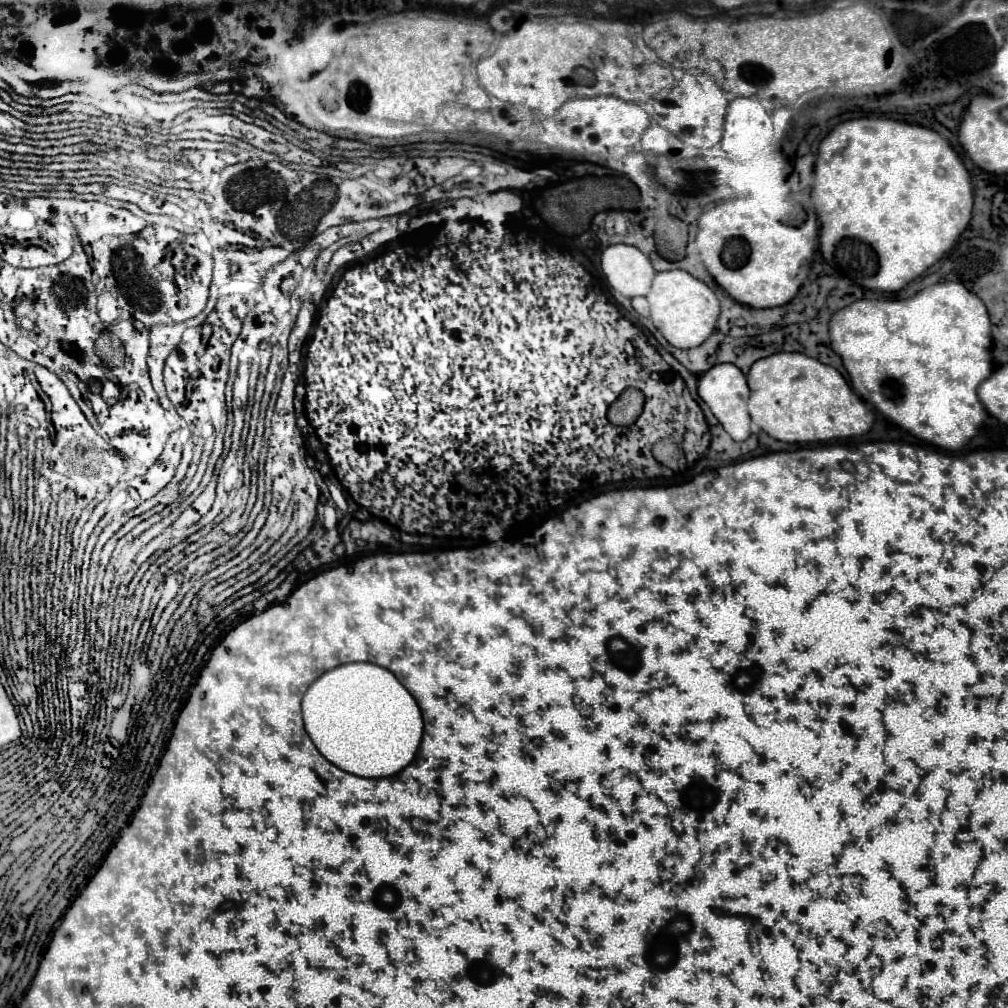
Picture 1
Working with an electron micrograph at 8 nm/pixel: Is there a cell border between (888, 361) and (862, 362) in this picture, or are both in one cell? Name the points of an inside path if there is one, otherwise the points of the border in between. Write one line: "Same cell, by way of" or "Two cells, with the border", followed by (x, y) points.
Same cell, by way of (872, 355)

